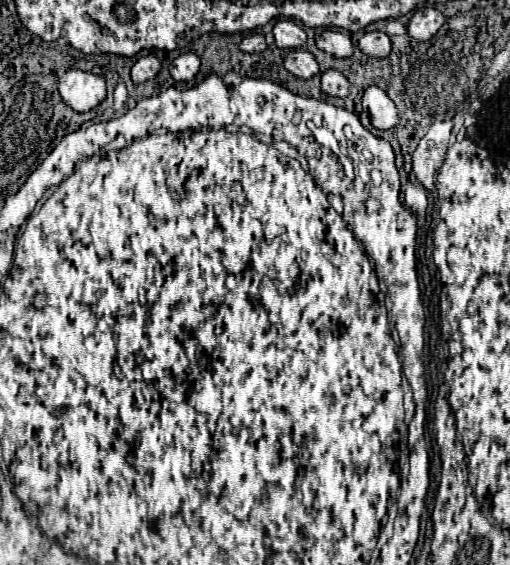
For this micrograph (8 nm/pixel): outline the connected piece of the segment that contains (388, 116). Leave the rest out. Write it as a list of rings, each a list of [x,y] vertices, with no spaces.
[[[368,87],[362,97],[362,107],[368,111],[370,121],[376,129],[394,129],[400,123],[394,101],[380,87]]]

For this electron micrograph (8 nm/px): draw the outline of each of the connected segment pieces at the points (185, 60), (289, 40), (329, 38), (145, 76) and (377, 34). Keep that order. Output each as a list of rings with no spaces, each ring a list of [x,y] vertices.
[[[184,53],[176,57],[170,65],[170,75],[176,81],[194,81],[198,71],[200,71],[200,57],[196,53]]]
[[[282,19],[274,25],[274,39],[280,49],[300,49],[306,43],[306,31],[290,19]]]
[[[322,31],[320,37],[316,39],[316,45],[334,57],[350,57],[354,53],[350,35],[340,31]]]
[[[146,55],[146,57],[140,57],[136,61],[136,65],[132,67],[132,81],[134,83],[144,83],[144,81],[150,81],[158,75],[160,71],[160,59],[156,55]]]
[[[370,31],[358,41],[358,47],[370,57],[388,57],[392,51],[392,41],[382,31]]]

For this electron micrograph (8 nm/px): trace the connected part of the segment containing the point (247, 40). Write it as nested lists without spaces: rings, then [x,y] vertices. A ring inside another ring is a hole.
[[[262,33],[248,35],[248,37],[244,37],[242,43],[240,43],[240,49],[242,49],[244,53],[262,53],[266,47],[268,47],[268,43],[266,43],[266,39],[264,39]]]

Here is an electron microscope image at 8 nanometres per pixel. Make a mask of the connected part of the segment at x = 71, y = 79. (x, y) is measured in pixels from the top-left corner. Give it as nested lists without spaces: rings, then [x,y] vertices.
[[[68,69],[58,81],[58,89],[64,103],[78,113],[90,111],[106,99],[104,77],[78,69]]]

